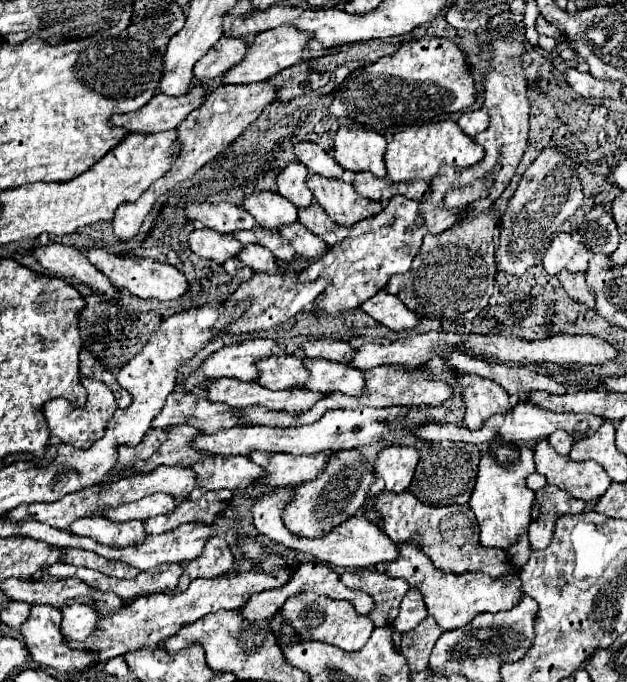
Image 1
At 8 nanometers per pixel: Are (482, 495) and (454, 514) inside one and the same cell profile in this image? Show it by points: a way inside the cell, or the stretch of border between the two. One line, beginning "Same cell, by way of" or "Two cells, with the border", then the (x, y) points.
Two cells, with the border (468, 504), (474, 513), (475, 522), (478, 524), (479, 545), (484, 548), (505, 550)

